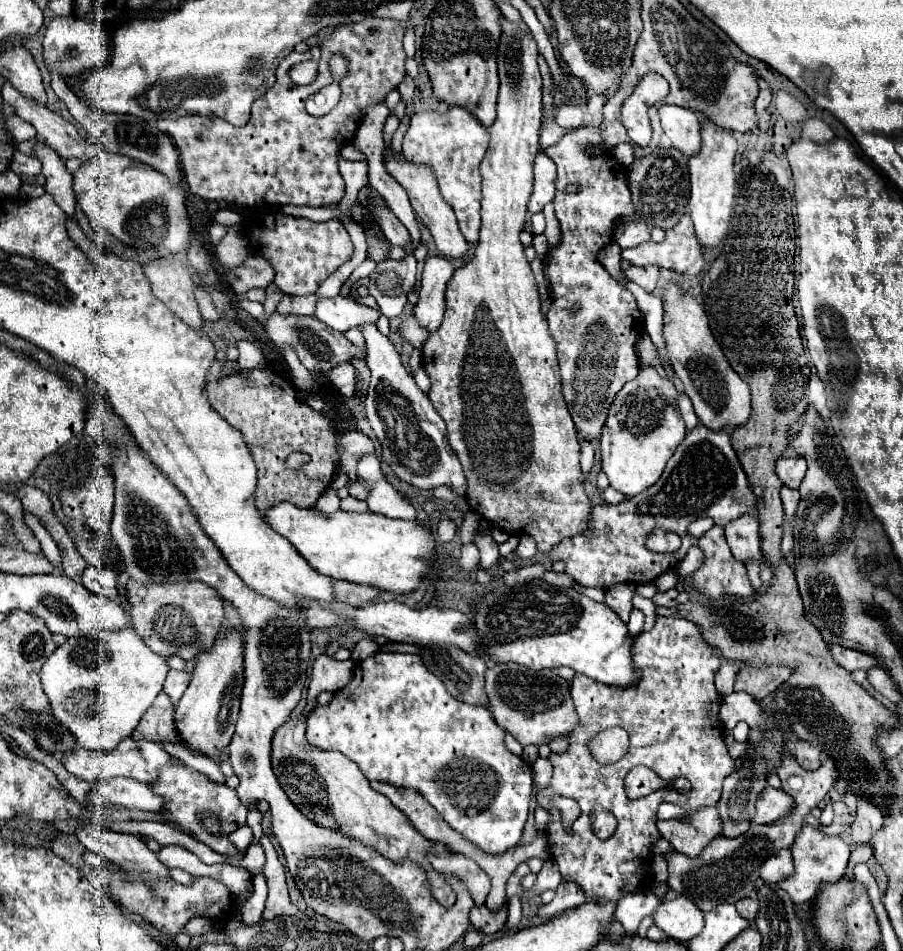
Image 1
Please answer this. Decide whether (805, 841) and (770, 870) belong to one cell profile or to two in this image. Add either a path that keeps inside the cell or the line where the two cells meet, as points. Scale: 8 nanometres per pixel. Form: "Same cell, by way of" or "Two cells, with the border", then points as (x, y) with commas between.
Two cells, with the border (769, 885), (782, 881), (784, 878), (790, 877), (792, 875), (794, 865), (790, 848)

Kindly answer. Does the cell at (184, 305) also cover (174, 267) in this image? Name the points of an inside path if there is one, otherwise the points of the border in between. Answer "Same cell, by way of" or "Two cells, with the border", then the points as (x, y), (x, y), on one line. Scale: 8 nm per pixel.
Same cell, by way of (173, 286)

